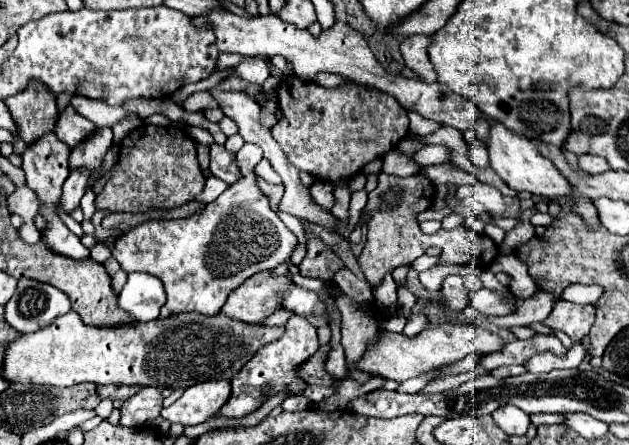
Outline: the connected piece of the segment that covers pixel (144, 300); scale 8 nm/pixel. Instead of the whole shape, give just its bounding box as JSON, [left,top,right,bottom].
[118,273,164,321]

